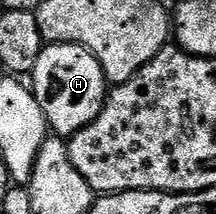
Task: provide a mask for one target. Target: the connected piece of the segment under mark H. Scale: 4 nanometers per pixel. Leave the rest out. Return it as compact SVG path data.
M45 44L42 55L38 55L38 63L34 63L34 71L30 75L32 94L38 99L38 107L48 120L49 130L57 137L65 139L73 137L82 127L94 123L104 110L106 82L104 72L81 45L49 45Z

